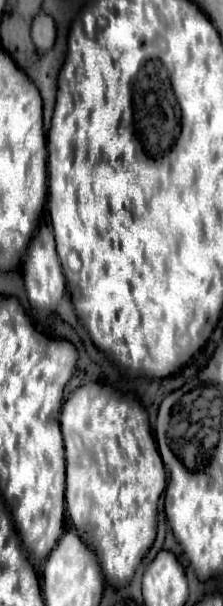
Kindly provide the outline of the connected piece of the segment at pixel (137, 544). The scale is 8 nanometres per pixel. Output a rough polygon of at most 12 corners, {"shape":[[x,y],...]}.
{"shape":[[135,395],[65,401],[67,521],[127,585],[165,469]]}

